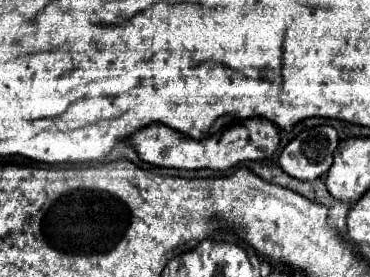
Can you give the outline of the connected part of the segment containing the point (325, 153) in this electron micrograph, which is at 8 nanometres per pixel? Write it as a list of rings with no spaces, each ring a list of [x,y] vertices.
[[[330,125],[312,127],[296,135],[280,153],[280,167],[300,179],[300,181],[314,181],[332,165],[332,153],[338,145],[338,133]]]

